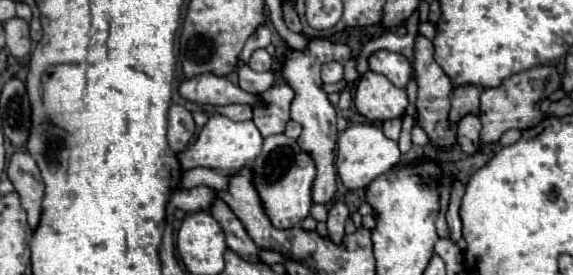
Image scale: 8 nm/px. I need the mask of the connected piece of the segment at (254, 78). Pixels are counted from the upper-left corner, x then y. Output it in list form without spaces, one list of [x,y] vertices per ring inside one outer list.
[[[242,64],[238,68],[238,78],[240,78],[240,88],[242,90],[252,92],[252,94],[260,94],[260,92],[266,92],[274,84],[276,72],[274,70],[254,72],[254,70],[248,70],[246,64]]]

